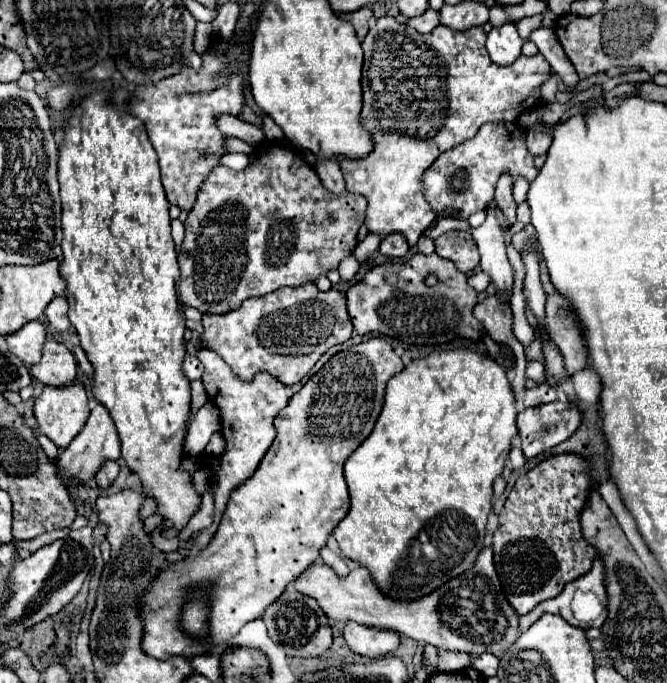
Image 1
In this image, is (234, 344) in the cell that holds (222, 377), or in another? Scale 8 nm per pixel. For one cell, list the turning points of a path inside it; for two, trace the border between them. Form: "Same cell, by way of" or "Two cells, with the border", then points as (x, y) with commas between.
Two cells, with the border (204, 348), (218, 353), (223, 358), (223, 361), (229, 365), (231, 371), (238, 377), (238, 380), (250, 382)

